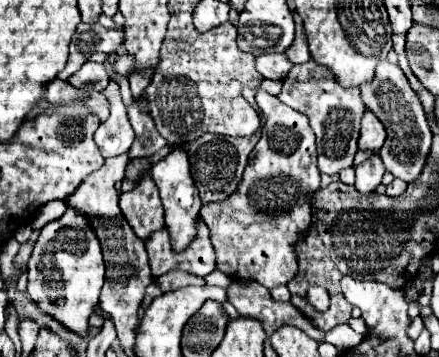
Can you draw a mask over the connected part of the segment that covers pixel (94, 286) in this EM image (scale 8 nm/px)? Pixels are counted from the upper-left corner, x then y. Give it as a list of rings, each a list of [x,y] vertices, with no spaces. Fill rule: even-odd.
[[[70,207],[60,219],[50,221],[40,231],[34,253],[28,261],[28,293],[42,311],[54,315],[68,329],[84,335],[88,331],[88,317],[100,297],[104,273],[100,241],[88,215]]]

